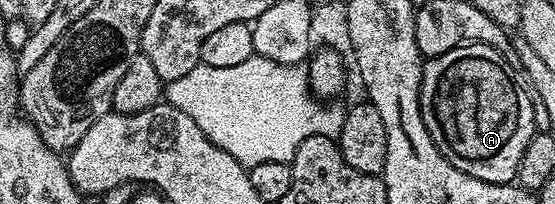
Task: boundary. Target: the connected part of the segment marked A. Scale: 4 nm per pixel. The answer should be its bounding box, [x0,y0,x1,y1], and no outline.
[421,43,537,183]

